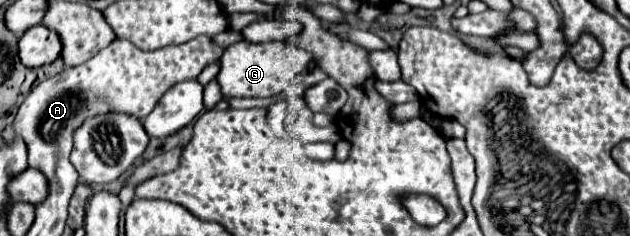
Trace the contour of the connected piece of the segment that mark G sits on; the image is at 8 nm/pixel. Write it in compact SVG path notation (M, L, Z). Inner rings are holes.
M238 42L232 44L220 64L220 72L216 76L222 96L224 98L268 98L278 96L290 84L290 64L312 64L312 56L290 44L290 42L266 42L266 44L252 44L252 42Z

